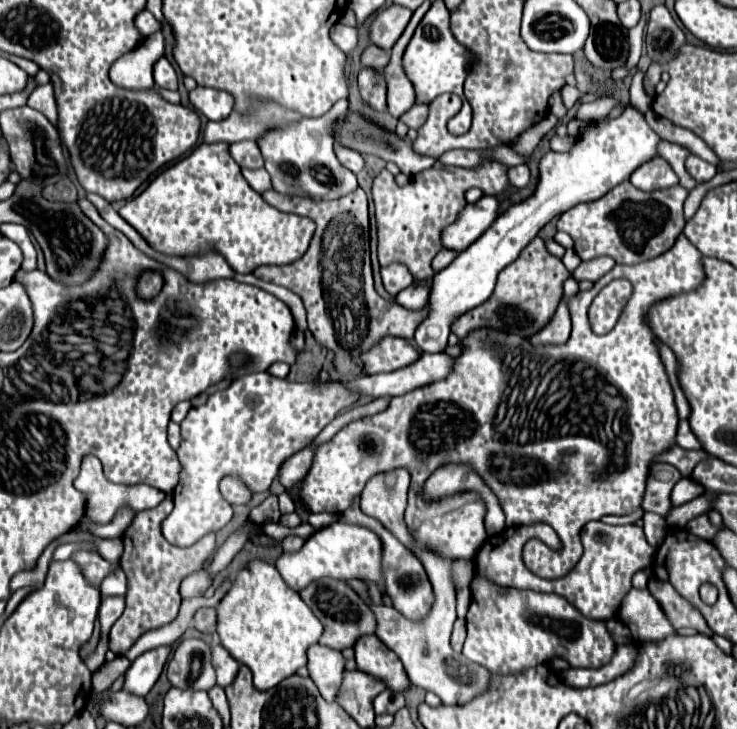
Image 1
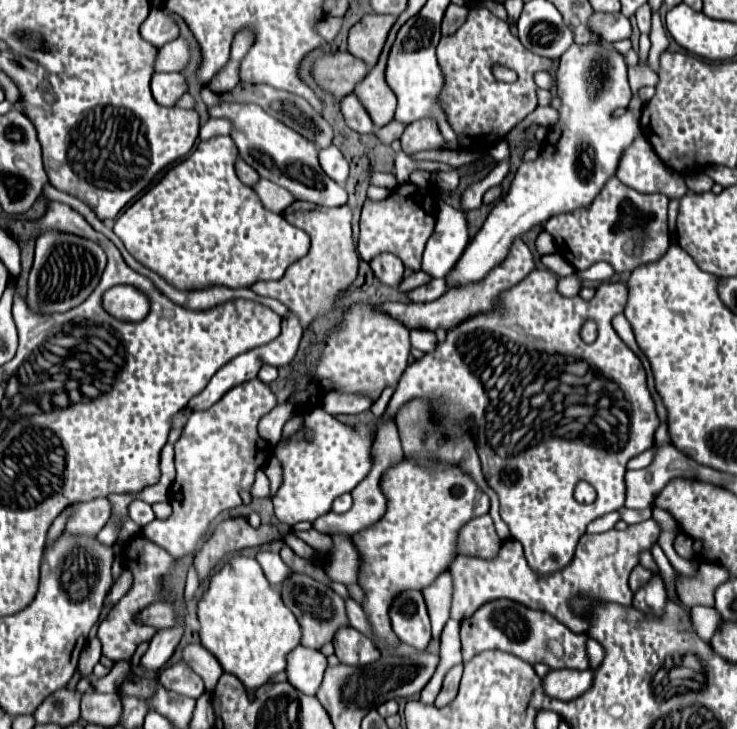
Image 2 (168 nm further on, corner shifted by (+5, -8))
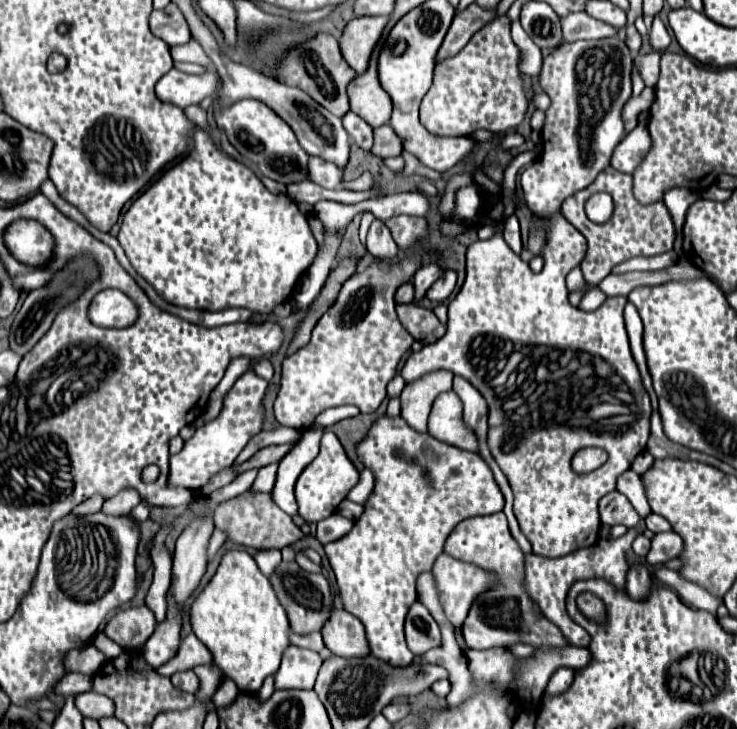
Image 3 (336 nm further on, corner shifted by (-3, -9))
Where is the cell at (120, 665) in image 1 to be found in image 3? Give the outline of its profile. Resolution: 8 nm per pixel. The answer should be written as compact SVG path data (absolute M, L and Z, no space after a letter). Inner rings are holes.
M89 644L81 650L73 649L71 652L67 652L64 665L68 672L93 675L107 660L109 659L102 652Z

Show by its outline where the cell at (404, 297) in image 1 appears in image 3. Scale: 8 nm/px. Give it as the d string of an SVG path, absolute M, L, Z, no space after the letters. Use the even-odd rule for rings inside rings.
M445 270L443 276L431 286L431 290L427 292L427 298L433 302L443 302L445 298L449 298L449 294L453 292L457 282L457 274L453 270Z

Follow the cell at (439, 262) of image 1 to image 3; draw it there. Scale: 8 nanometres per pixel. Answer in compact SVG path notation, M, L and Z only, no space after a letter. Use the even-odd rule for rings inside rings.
M407 282L395 292L395 304L409 304L413 302L413 284Z

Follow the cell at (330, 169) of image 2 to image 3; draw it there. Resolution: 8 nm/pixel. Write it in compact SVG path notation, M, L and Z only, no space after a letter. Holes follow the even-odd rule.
M309 158L309 180L323 188L341 188L343 170L321 158Z

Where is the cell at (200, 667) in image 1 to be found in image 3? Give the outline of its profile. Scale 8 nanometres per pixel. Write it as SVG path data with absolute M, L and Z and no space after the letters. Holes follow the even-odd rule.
M191 670L173 674L173 676L171 676L171 682L173 682L175 688L179 688L179 690L183 690L183 692L191 692L191 694L195 694L197 688L199 688L199 678L197 678L195 672L191 672Z

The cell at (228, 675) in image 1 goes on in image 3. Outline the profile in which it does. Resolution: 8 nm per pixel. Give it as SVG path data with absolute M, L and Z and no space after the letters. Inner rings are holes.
M187 634L185 638L181 638L177 654L169 662L159 666L157 672L161 676L171 676L181 670L191 670L197 664L211 664L211 662L213 662L213 656L209 650L205 650L205 644L199 642L195 634Z

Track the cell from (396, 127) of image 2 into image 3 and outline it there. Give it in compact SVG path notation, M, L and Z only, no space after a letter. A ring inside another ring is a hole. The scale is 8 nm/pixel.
M389 126L375 128L373 136L375 136L375 144L371 148L371 154L379 156L379 158L389 158L389 156L401 154L401 140Z

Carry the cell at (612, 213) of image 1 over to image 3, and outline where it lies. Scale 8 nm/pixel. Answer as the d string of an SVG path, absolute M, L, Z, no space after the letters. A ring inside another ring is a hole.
M605 168L593 182L593 186L569 196L563 206L561 206L563 216L585 236L587 240L587 254L581 262L581 272L583 278L589 286L597 286L597 282L601 282L601 278L609 276L611 268L617 266L619 262L625 262L629 258L635 256L657 256L663 252L673 250L673 240L675 240L675 228L671 222L669 212L665 210L663 202L655 202L655 204L639 204L633 198L633 178L631 174L623 174L615 168ZM593 192L609 192L613 198L613 214L607 222L603 224L595 224L587 218L585 214L585 200L593 194Z

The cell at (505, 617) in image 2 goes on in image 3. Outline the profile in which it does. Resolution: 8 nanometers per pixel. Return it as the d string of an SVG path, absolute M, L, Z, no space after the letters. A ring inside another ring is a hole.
M503 512L477 516L461 522L453 534L449 534L449 542L445 542L445 554L475 564L483 570L491 570L501 578L497 586L491 586L485 594L479 594L469 608L465 618L465 642L473 650L487 650L495 646L511 646L515 642L531 644L535 648L541 646L567 646L567 640L561 636L561 630L553 626L541 612L535 610L533 598L525 594L525 586L521 586L521 578L525 578L525 554L517 546L515 538L509 532L507 518Z

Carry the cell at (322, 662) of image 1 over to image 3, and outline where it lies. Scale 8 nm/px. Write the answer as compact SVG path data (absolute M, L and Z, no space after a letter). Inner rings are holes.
M289 646L275 674L275 690L283 690L283 688L311 690L315 684L317 672L321 668L321 662L323 662L321 656L313 650Z

